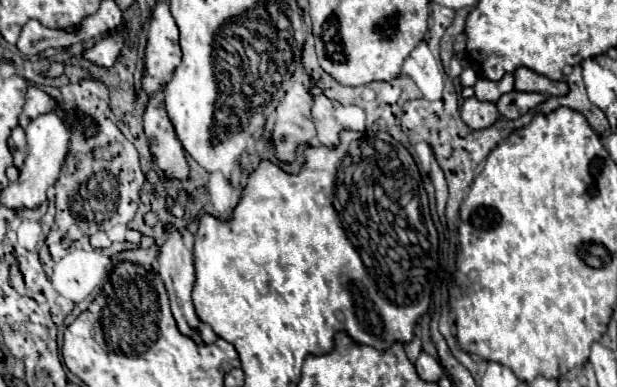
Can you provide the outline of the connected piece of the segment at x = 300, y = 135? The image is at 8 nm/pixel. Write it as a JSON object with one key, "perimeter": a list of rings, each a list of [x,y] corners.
{"perimeter":[[[303,68],[295,70],[293,86],[287,92],[283,104],[277,108],[275,126],[271,138],[275,142],[275,150],[279,160],[291,162],[295,158],[295,148],[299,144],[307,144],[317,132],[311,122],[311,94],[307,88],[313,80],[303,72]]]}

